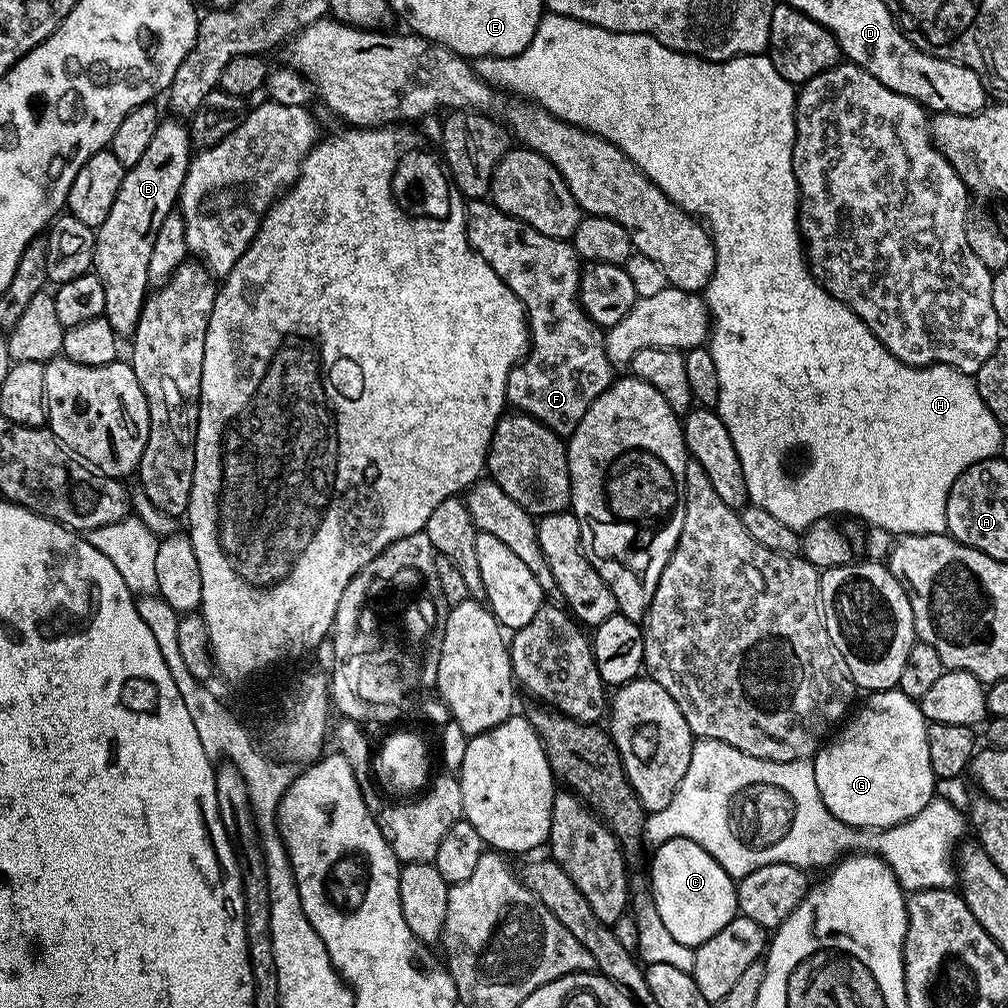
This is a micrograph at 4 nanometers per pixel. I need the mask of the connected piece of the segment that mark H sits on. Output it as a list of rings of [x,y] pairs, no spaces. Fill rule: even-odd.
[[[548,12],[538,22],[538,30],[530,42],[530,46],[526,46],[526,50],[522,50],[516,56],[478,56],[475,57],[474,67],[479,76],[485,82],[491,84],[493,89],[501,90],[500,88],[505,88],[508,94],[515,94],[517,97],[529,102],[539,104],[540,107],[545,108],[550,114],[554,114],[559,120],[564,120],[568,124],[576,124],[579,128],[584,128],[588,132],[598,134],[604,140],[609,140],[614,146],[622,149],[668,195],[668,199],[672,203],[677,204],[678,207],[690,213],[691,216],[702,218],[712,237],[712,242],[716,246],[716,269],[710,278],[710,282],[702,290],[704,301],[708,304],[708,314],[710,317],[710,347],[712,349],[712,357],[714,358],[714,367],[718,370],[718,402],[714,410],[722,418],[726,430],[730,430],[730,438],[734,442],[734,450],[738,450],[738,462],[742,462],[742,474],[746,478],[746,490],[748,491],[748,498],[751,503],[762,506],[762,510],[766,510],[769,514],[774,514],[774,518],[778,518],[778,522],[786,522],[786,526],[797,530],[809,528],[812,525],[813,516],[819,516],[821,512],[825,512],[829,518],[835,517],[836,512],[845,512],[848,516],[857,516],[858,519],[865,520],[865,525],[874,528],[884,528],[886,531],[899,534],[900,536],[921,536],[922,534],[934,534],[935,532],[945,531],[947,526],[947,495],[950,494],[951,486],[953,486],[955,479],[968,467],[974,466],[975,463],[995,457],[1000,452],[998,450],[1000,443],[1004,440],[1005,429],[994,418],[994,414],[990,414],[990,410],[986,410],[986,402],[982,402],[982,394],[978,394],[978,386],[975,379],[969,373],[959,372],[956,368],[951,368],[945,364],[927,364],[925,368],[915,368],[909,364],[902,363],[898,358],[894,358],[894,354],[890,354],[890,350],[886,350],[886,346],[882,342],[878,342],[876,335],[868,329],[866,322],[862,322],[862,318],[858,318],[858,314],[854,314],[845,304],[835,300],[813,278],[812,269],[808,267],[808,257],[804,251],[804,241],[800,239],[800,188],[796,184],[794,166],[792,165],[792,151],[794,150],[794,142],[796,141],[797,89],[789,80],[782,78],[782,74],[778,74],[778,70],[774,66],[771,56],[761,54],[759,56],[735,56],[732,60],[704,60],[700,56],[691,56],[688,52],[679,52],[673,48],[662,46],[662,42],[658,42],[653,36],[649,36],[647,32],[611,32],[605,28],[599,28],[593,24],[587,24],[581,20],[563,16],[557,12]],[[803,460],[804,469],[795,468],[795,464],[800,464]]]

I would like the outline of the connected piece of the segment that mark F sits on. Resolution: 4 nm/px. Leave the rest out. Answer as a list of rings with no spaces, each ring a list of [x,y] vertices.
[[[472,198],[466,204],[468,218],[468,242],[472,249],[482,257],[484,261],[494,270],[494,274],[498,274],[498,278],[502,278],[502,282],[506,282],[506,286],[510,286],[510,290],[514,290],[514,294],[524,303],[524,311],[528,314],[528,331],[530,333],[530,347],[523,360],[519,364],[514,365],[512,373],[508,376],[508,385],[506,386],[506,400],[509,405],[512,404],[517,413],[525,416],[533,416],[539,424],[544,424],[550,431],[555,432],[561,438],[571,437],[572,431],[578,426],[578,422],[582,422],[582,418],[586,414],[586,410],[590,410],[590,406],[596,399],[606,391],[612,384],[614,379],[614,365],[612,359],[606,354],[604,349],[604,333],[605,329],[601,328],[589,318],[584,312],[583,306],[580,304],[580,273],[582,269],[582,261],[576,247],[568,240],[559,240],[558,238],[550,238],[546,234],[542,234],[538,230],[534,230],[534,226],[530,226],[525,220],[519,220],[517,216],[506,214],[502,209],[496,207],[495,204],[484,198]]]

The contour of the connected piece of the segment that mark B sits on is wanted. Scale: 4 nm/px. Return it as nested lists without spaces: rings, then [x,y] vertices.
[[[161,119],[158,130],[154,130],[150,150],[142,154],[142,158],[133,168],[125,171],[122,186],[118,186],[118,198],[114,198],[114,206],[110,206],[106,222],[102,222],[102,226],[95,229],[96,249],[92,267],[94,275],[102,282],[102,291],[106,294],[103,316],[110,322],[110,326],[114,326],[116,335],[120,338],[131,337],[138,326],[144,301],[150,295],[150,254],[154,251],[154,238],[158,238],[158,229],[161,228],[162,222],[166,222],[166,218],[177,207],[180,187],[188,173],[188,162],[194,155],[194,145],[187,127],[179,119],[171,119]]]

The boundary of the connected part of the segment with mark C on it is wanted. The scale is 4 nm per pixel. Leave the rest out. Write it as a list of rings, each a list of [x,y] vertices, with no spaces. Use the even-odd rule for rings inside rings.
[[[674,838],[659,845],[652,856],[652,874],[650,873],[650,891],[658,915],[662,918],[663,925],[670,930],[670,935],[682,946],[697,948],[702,942],[714,938],[726,922],[730,922],[738,915],[736,906],[737,881],[698,842],[690,842],[686,838]]]

